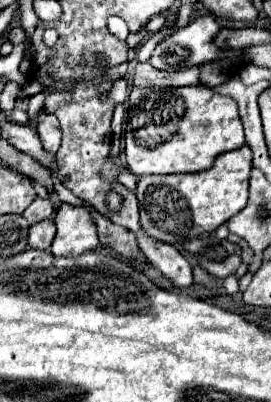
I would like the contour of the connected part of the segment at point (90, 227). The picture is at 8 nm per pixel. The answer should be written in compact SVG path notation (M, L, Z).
M61 203L55 215L55 225L57 235L51 245L51 253L55 257L77 257L85 251L93 251L99 247L97 227L87 207Z

